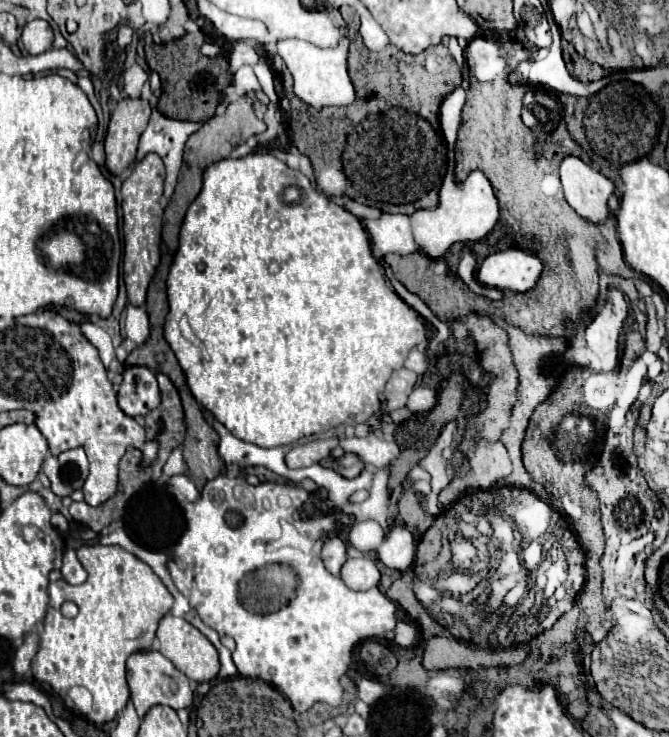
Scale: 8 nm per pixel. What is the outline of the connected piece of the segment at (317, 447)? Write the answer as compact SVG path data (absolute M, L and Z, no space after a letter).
M338 436L326 438L326 440L314 440L302 446L294 446L286 454L286 466L288 468L300 468L300 466L310 466L316 464L318 460L326 458L332 448L338 446Z

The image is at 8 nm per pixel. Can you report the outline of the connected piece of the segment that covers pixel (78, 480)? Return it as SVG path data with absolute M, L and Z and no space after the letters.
M76 448L76 450L66 450L58 456L48 456L42 464L42 472L50 478L52 486L50 490L58 496L58 498L64 498L64 496L70 496L74 490L80 490L88 478L88 458L84 454L82 448Z

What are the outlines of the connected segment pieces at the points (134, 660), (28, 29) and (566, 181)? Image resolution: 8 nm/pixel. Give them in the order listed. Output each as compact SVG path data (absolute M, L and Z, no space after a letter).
M136 650L134 654L130 654L126 662L126 680L130 688L130 698L140 718L154 704L166 704L166 706L172 706L174 710L190 708L192 704L192 688L188 678L180 674L180 670L158 650Z
M32 20L22 30L22 44L28 54L42 54L52 48L52 28L46 20Z
M574 154L560 162L560 182L566 202L590 224L604 224L608 220L608 198L614 192L612 180L600 174L592 162Z

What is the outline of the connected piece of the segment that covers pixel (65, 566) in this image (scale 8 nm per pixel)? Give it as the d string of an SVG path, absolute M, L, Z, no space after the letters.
M66 550L64 552L64 560L62 560L62 576L66 582L70 584L82 584L86 580L86 570L82 568L80 560L76 558L76 552L74 550Z

